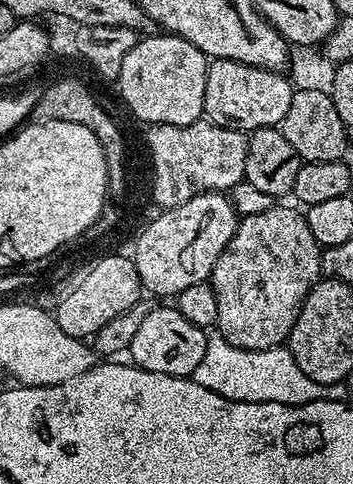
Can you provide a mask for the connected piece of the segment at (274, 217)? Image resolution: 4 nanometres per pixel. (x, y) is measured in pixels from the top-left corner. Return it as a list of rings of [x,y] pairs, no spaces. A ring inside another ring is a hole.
[[[263,208],[244,215],[211,271],[209,283],[217,294],[218,335],[241,350],[286,345],[299,307],[324,275],[324,249],[313,238],[306,215],[295,208]]]

